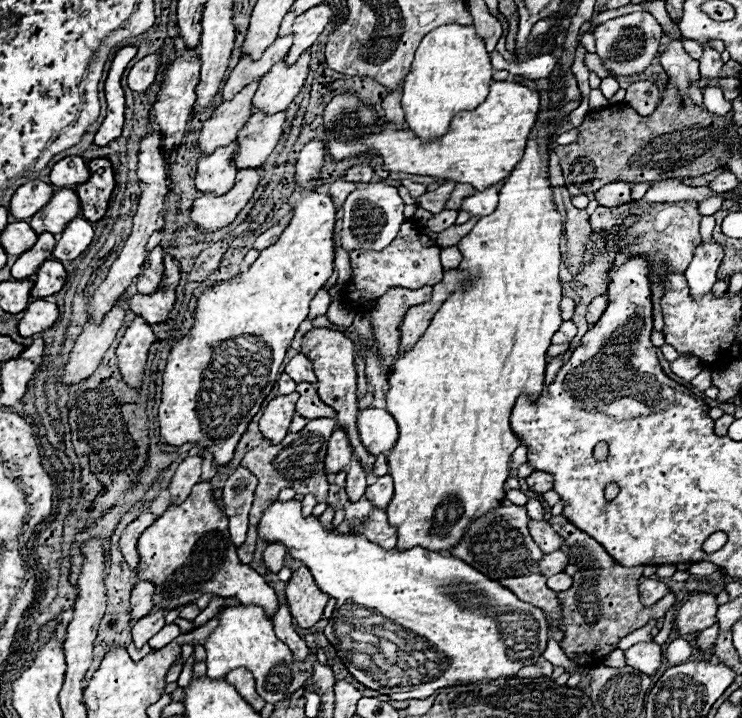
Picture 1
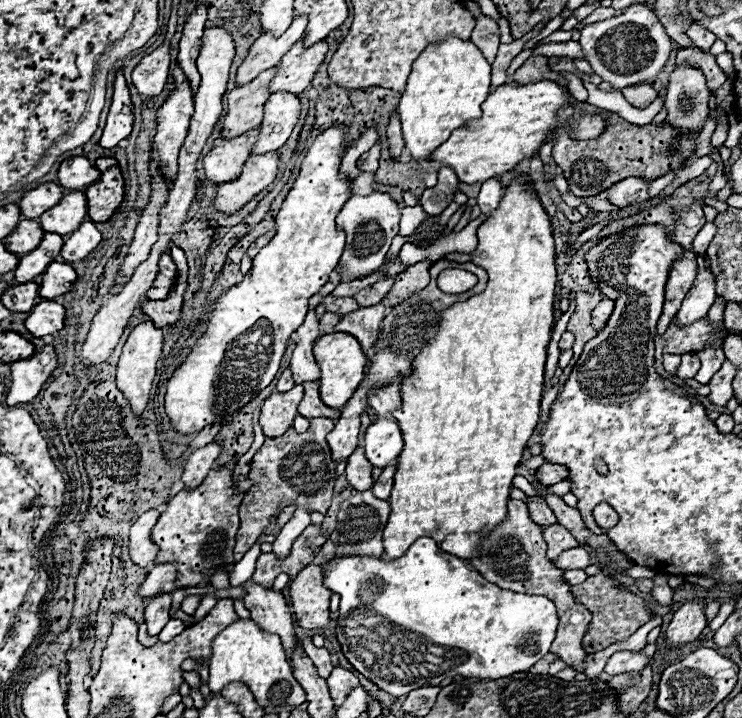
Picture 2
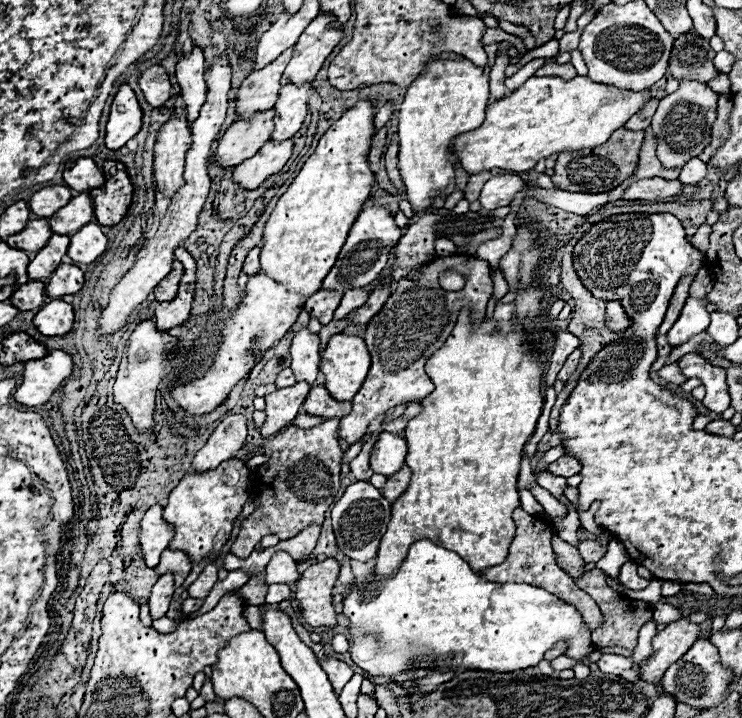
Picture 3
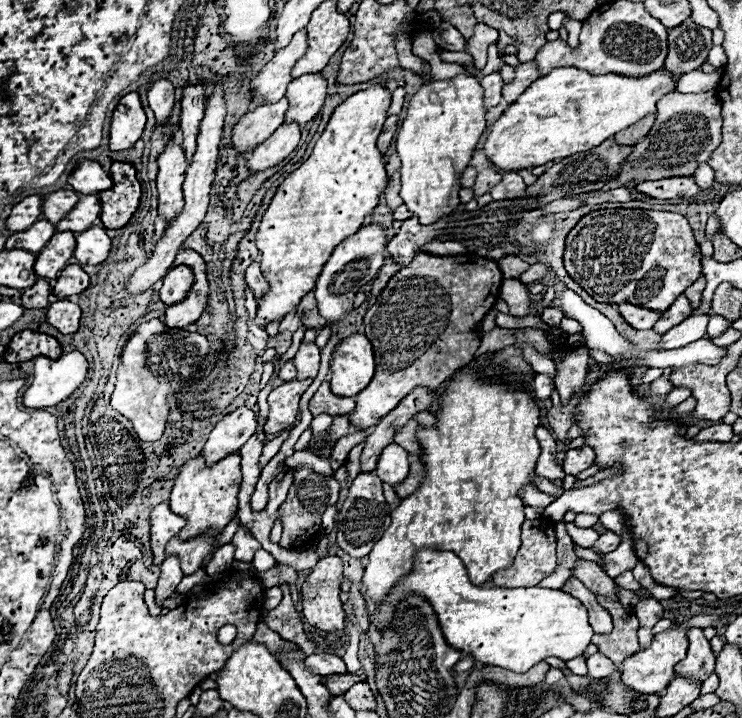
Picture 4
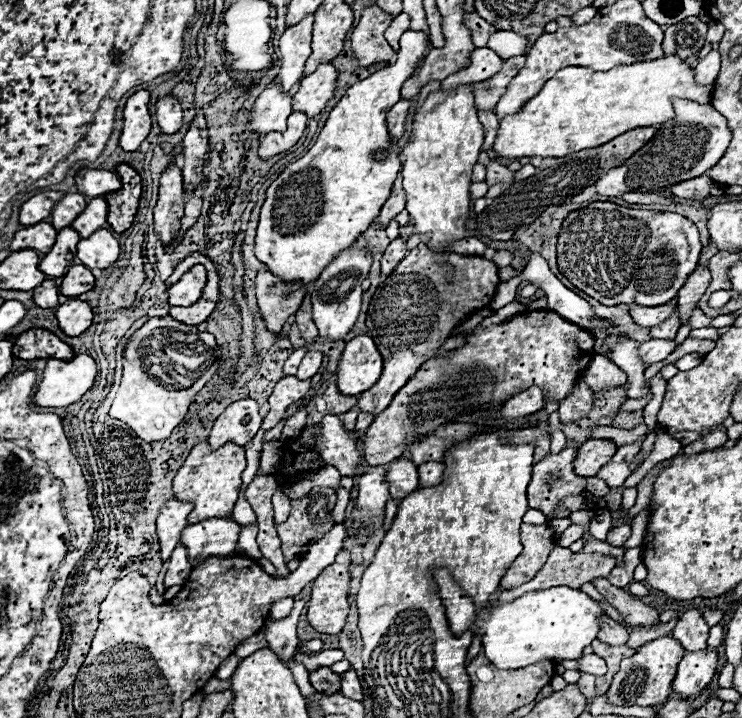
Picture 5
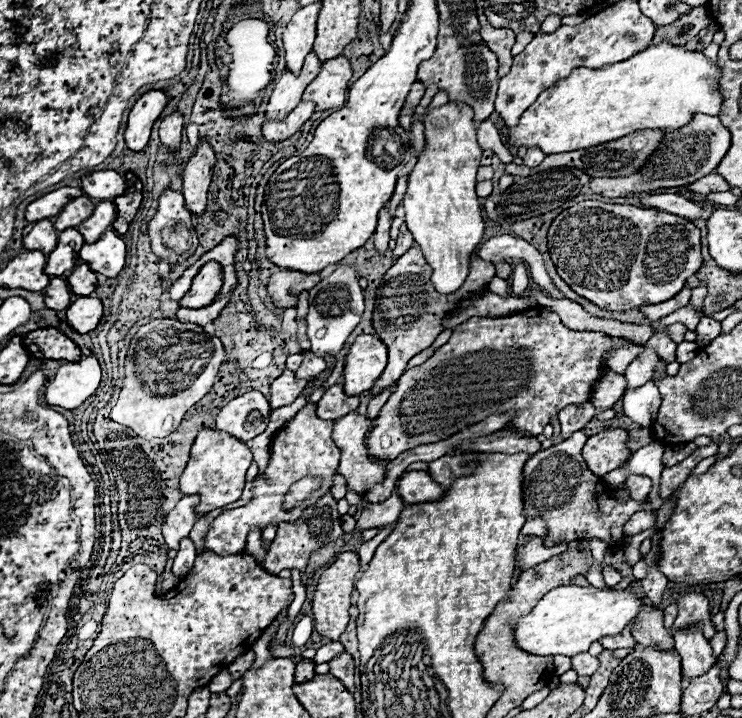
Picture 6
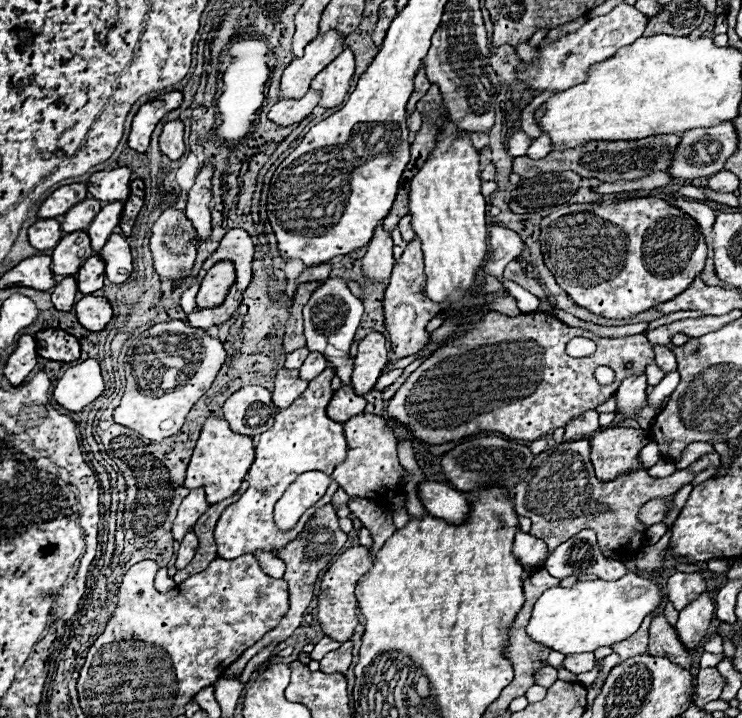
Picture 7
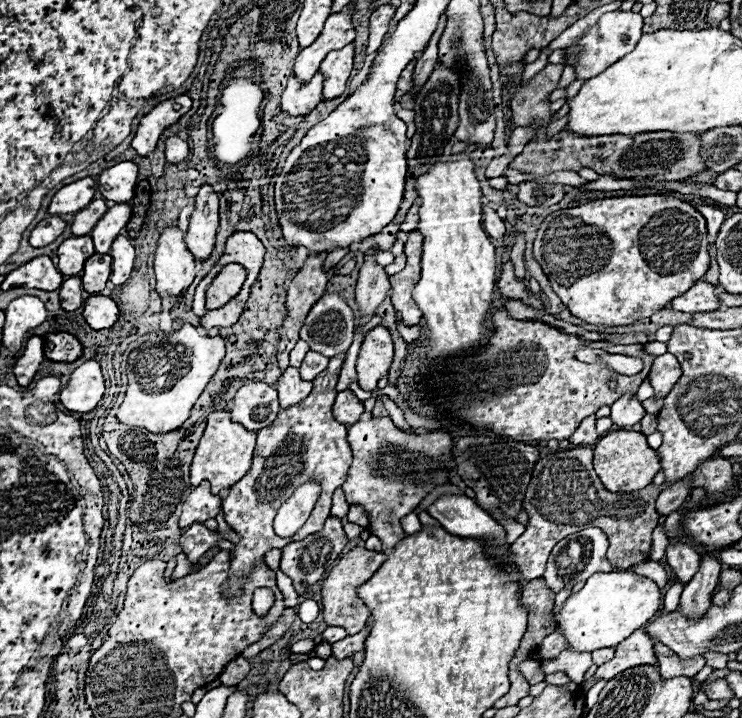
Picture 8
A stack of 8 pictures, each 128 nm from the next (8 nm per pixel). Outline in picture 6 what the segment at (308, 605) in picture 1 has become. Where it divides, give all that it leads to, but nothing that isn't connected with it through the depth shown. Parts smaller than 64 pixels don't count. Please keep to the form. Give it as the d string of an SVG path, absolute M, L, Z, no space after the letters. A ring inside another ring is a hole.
M346 550L342 552L320 576L312 600L312 612L314 612L314 626L320 636L328 636L330 640L338 640L340 634L346 630L350 622L350 606L352 606L352 590L356 582L356 574L360 572L360 558L356 552Z

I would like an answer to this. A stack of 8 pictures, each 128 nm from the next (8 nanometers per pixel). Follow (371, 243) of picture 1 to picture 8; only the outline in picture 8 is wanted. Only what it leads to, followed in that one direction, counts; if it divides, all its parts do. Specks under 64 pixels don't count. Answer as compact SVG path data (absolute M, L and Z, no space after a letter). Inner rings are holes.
M324 294L310 310L310 314L306 316L306 322L300 330L300 338L304 342L308 342L310 350L316 352L324 352L324 356L336 356L340 352L348 350L348 344L352 344L352 336L354 336L354 312L352 308L344 302L342 296L338 294Z

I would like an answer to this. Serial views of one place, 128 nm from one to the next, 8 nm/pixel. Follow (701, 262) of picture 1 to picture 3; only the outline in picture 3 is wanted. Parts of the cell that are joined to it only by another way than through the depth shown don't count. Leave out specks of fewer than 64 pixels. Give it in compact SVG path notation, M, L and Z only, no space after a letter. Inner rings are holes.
M688 298L680 318L666 334L666 340L672 348L680 346L680 344L688 342L690 338L694 338L696 334L704 332L708 328L708 324L710 324L710 314L706 312L704 302L696 300L696 298Z

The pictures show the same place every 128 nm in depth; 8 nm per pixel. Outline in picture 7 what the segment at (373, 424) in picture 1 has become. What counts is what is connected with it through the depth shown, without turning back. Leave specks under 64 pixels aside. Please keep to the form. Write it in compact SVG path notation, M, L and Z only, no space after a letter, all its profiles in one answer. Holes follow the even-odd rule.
M424 482L418 494L430 516L450 524L464 524L468 520L470 506L462 492L456 492L440 482Z

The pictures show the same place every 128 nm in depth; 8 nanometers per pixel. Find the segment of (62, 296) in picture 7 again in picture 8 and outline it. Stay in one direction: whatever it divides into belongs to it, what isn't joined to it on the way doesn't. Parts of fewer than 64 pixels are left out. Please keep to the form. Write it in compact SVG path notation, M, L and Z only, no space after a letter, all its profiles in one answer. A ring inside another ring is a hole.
M72 276L72 278L66 278L64 284L60 286L60 304L64 310L72 312L72 310L78 310L82 304L84 304L84 298L82 298L82 278L78 276Z

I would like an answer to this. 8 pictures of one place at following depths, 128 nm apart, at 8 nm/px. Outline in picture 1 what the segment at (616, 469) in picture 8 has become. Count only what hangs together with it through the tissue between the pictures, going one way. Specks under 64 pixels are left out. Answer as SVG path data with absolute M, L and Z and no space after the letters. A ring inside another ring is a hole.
M532 472L532 474L526 478L526 482L528 482L530 490L544 494L544 492L552 490L552 486L554 486L554 476L548 474L548 472Z

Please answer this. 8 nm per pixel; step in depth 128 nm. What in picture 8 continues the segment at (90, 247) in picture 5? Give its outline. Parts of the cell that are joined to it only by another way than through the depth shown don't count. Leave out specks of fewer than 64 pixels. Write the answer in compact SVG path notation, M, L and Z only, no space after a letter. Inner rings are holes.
M118 236L112 244L110 256L112 256L110 282L116 284L116 286L122 286L130 278L130 272L132 272L132 266L134 266L134 246L130 244L130 238Z

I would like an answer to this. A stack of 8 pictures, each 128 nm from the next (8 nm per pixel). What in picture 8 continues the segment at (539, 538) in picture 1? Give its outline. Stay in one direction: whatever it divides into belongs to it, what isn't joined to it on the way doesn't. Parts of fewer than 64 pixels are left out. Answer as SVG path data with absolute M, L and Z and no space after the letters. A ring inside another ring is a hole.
M654 644L654 652L658 658L658 668L664 680L676 678L676 676L686 676L694 678L702 668L704 668L704 656L694 656L692 660L680 660L672 650L664 648L662 644Z

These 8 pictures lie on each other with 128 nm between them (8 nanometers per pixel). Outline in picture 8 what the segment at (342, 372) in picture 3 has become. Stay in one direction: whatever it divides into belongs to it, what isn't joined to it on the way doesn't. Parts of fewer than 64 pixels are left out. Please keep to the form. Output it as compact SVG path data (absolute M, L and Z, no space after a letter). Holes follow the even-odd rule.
M376 326L364 338L358 356L358 384L362 390L376 390L378 380L388 374L394 358L394 340L388 328Z

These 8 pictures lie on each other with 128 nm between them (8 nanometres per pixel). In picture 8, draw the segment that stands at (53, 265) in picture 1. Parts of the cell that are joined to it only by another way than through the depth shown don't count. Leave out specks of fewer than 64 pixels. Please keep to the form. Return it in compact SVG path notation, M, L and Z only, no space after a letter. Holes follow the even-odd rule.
M94 254L92 258L88 258L88 262L84 264L84 272L82 272L82 282L84 282L86 292L96 294L106 288L106 282L110 278L110 264L112 264L110 256Z

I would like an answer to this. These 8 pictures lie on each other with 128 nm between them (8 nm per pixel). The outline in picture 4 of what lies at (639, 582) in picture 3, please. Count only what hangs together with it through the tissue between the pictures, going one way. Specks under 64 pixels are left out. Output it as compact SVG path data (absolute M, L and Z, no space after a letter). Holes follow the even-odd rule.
M626 570L626 572L618 574L614 580L616 580L616 584L618 584L620 588L624 588L624 590L640 590L640 584L634 580L632 570Z

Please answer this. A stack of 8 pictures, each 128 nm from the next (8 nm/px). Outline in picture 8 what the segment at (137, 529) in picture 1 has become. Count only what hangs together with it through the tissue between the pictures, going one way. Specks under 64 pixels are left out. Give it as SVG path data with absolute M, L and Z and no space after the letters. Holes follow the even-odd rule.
M204 480L200 486L196 486L190 496L184 502L182 516L180 516L180 528L186 528L188 524L194 524L196 520L210 520L216 518L222 510L220 496L210 492L210 482Z

